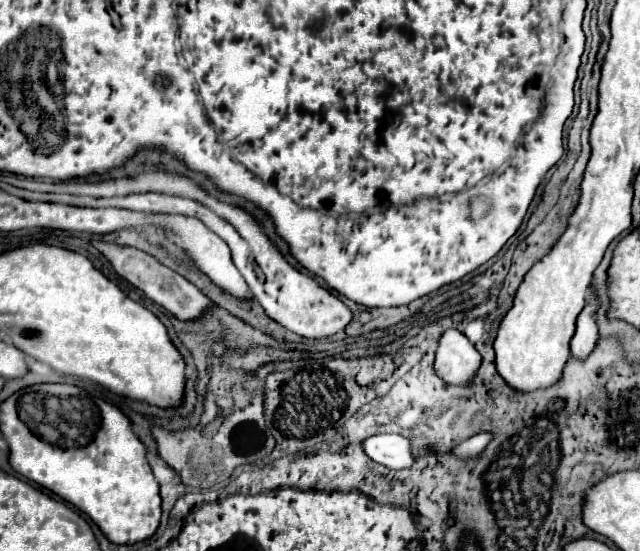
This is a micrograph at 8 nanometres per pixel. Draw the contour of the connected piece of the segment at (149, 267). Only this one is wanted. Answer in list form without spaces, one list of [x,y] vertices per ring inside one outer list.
[[[94,242],[94,246],[110,260],[110,264],[114,266],[114,270],[126,278],[132,286],[140,288],[150,300],[154,300],[156,304],[164,306],[168,312],[172,312],[178,320],[184,322],[198,322],[200,318],[204,318],[204,312],[212,310],[212,302],[188,280],[184,280],[180,274],[172,272],[170,268],[162,266],[160,262],[156,262],[150,254],[136,250],[136,248],[128,248],[128,246],[118,246],[118,244],[106,244],[106,242]]]

